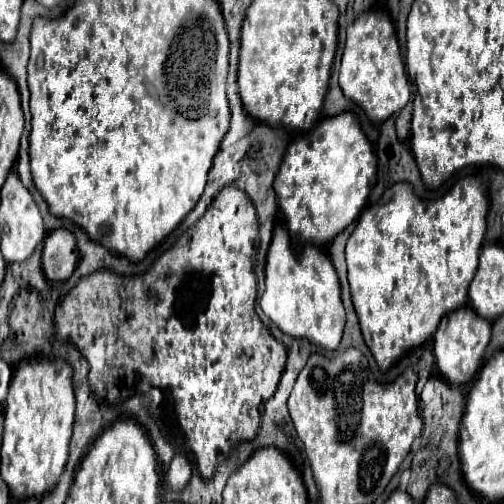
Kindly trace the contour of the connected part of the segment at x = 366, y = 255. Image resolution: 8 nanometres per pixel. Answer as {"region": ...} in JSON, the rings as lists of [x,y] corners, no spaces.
{"region":[[[467,177],[467,179],[461,179],[445,197],[437,199],[437,201],[429,201],[429,203],[423,203],[411,183],[395,183],[391,189],[387,189],[381,197],[381,201],[375,205],[375,207],[369,207],[365,209],[359,219],[357,219],[357,225],[355,225],[355,231],[351,233],[349,241],[347,241],[347,267],[349,267],[349,283],[351,283],[351,297],[353,297],[353,305],[355,305],[355,311],[359,315],[359,325],[361,325],[361,333],[365,337],[365,343],[367,347],[371,349],[377,365],[381,367],[381,371],[387,371],[393,361],[397,361],[405,351],[413,349],[413,345],[421,345],[425,343],[427,339],[431,339],[435,335],[435,329],[439,327],[439,321],[443,319],[443,315],[451,313],[451,309],[459,309],[459,305],[465,305],[467,303],[467,289],[469,289],[469,283],[475,275],[475,269],[477,269],[477,257],[479,257],[479,249],[483,245],[483,237],[485,237],[485,217],[487,217],[487,195],[483,191],[483,185],[477,177]]]}

